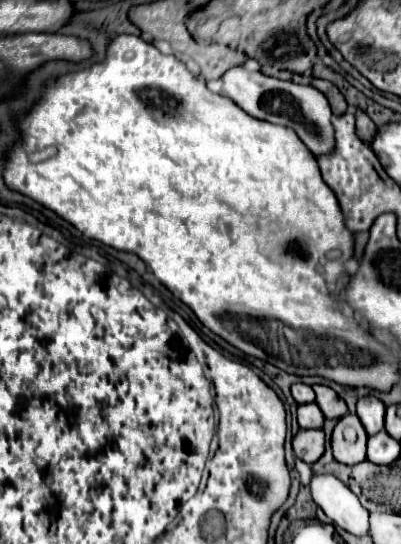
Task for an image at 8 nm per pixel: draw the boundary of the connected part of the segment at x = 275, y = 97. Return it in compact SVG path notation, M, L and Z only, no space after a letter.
M234 67L226 71L222 77L222 87L224 87L224 93L236 105L240 105L248 115L294 129L296 135L304 141L304 145L316 157L334 151L336 141L334 141L334 127L332 127L332 111L326 95L316 87L296 85L292 81L268 77L268 75L262 75L260 71L248 71L244 67Z

